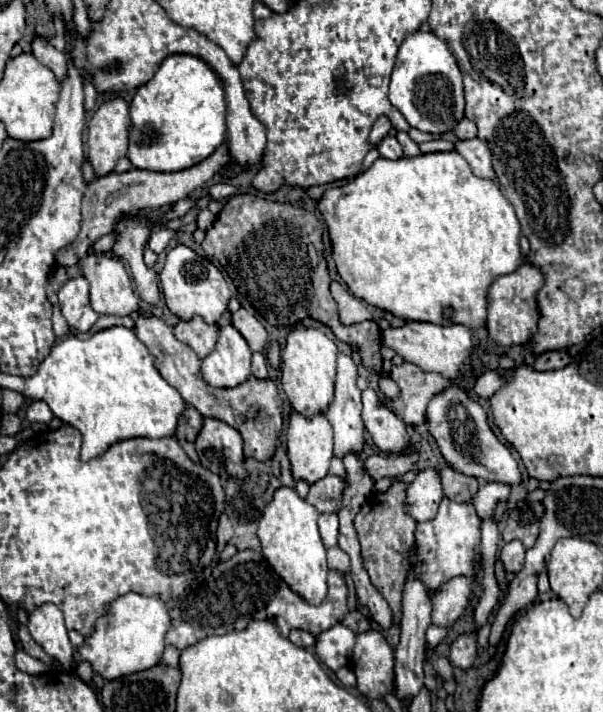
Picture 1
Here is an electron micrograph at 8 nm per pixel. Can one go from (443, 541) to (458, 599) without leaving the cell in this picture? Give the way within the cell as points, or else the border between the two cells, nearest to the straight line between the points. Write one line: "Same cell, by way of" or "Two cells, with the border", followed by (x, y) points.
Two cells, with the border (432, 593), (452, 577), (477, 574)

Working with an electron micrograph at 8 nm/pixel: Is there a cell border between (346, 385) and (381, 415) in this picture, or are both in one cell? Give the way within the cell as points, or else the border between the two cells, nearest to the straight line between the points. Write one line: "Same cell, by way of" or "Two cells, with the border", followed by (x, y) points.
Two cells, with the border (361, 391), (361, 400), (363, 403), (362, 419), (364, 422), (365, 429)

